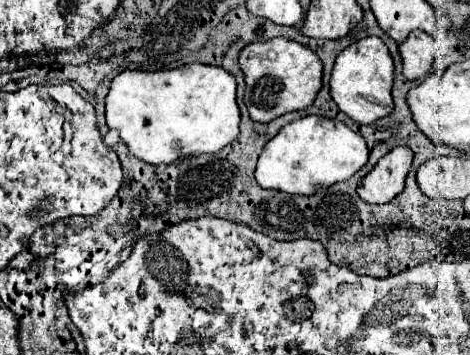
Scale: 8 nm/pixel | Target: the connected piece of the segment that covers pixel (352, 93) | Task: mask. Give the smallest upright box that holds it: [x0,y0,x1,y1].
[329,37,395,125]

